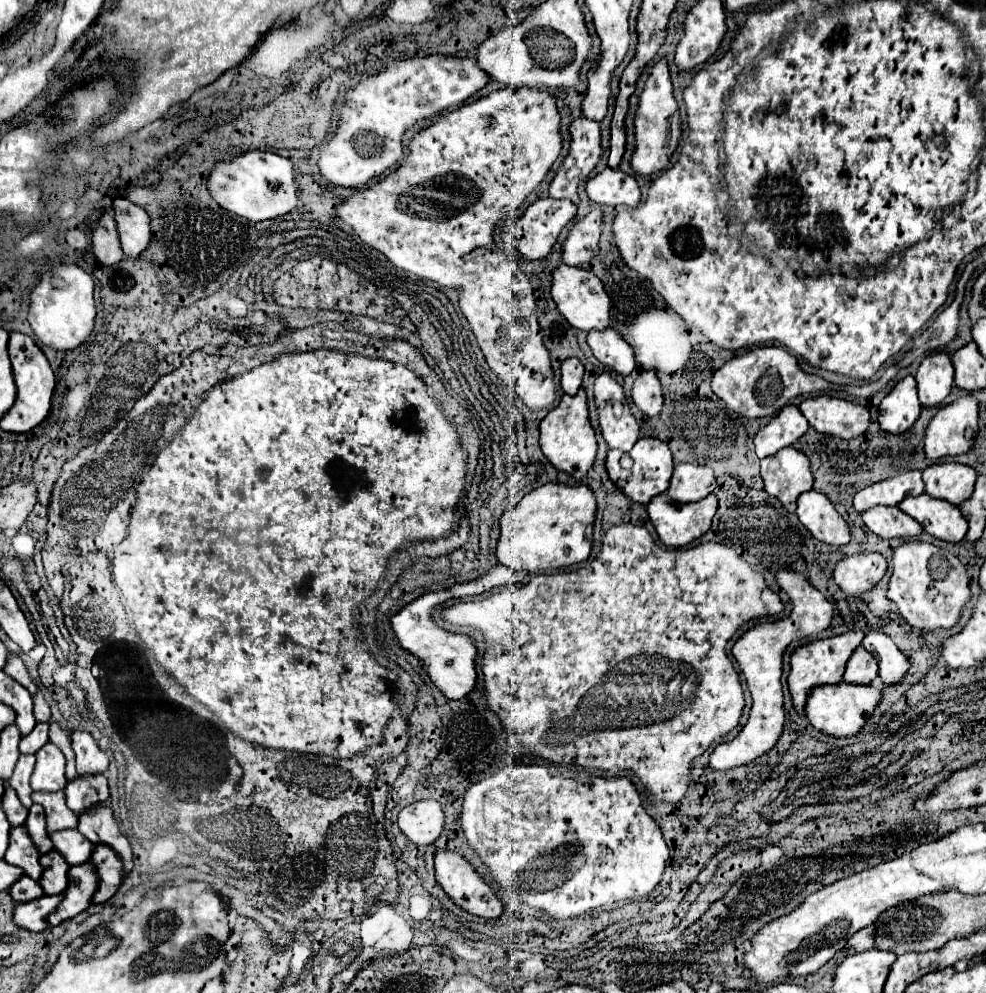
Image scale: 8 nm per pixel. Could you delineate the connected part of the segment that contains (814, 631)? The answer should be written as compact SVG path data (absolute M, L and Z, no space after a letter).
M780 571L776 579L792 601L792 613L784 621L758 623L756 627L746 631L744 637L740 637L732 647L732 655L736 657L752 695L752 709L748 723L736 735L736 739L732 739L730 743L722 743L714 749L710 757L710 767L718 771L728 771L734 767L748 765L756 761L760 755L768 753L778 743L786 721L784 701L782 701L782 681L780 681L784 651L792 641L800 641L804 637L816 637L820 631L832 625L834 605L816 587L812 587L812 583L806 577L792 571Z

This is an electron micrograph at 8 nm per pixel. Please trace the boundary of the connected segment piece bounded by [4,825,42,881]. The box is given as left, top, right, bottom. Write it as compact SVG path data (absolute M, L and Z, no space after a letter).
M24 825L12 827L10 829L10 845L8 845L8 851L4 855L4 861L20 867L24 871L24 875L38 881L42 875L42 867L40 867L38 859L40 859L40 853L34 847L26 827Z

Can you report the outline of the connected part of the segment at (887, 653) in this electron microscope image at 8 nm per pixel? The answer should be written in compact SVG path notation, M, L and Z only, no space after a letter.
M870 631L866 633L862 645L866 651L870 651L876 661L878 661L878 677L884 685L884 689L900 685L910 669L910 661L904 657L904 653L894 645L894 641L880 633L880 631Z

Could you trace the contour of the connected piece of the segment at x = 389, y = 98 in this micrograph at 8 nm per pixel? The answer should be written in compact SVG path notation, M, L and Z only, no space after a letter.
M426 55L392 61L386 69L370 75L346 93L338 129L318 157L320 173L334 185L366 185L402 159L402 135L410 125L448 107L462 105L488 81L490 77L468 57Z

